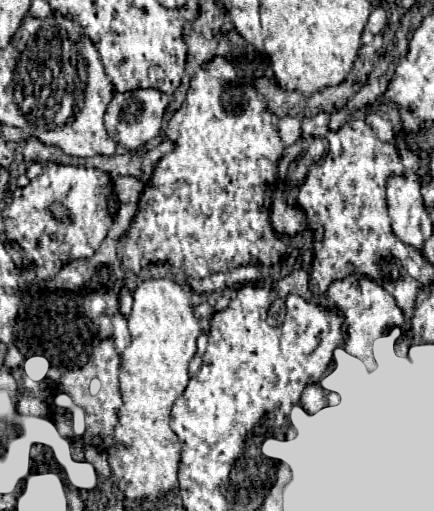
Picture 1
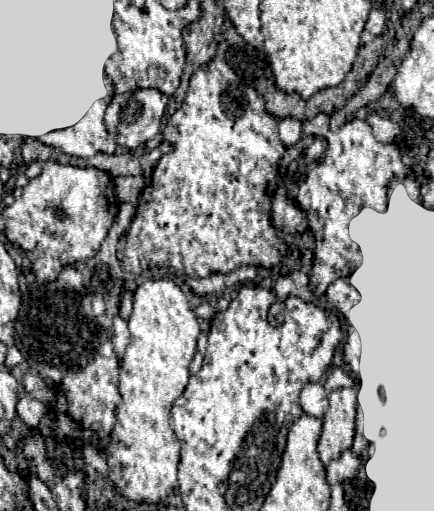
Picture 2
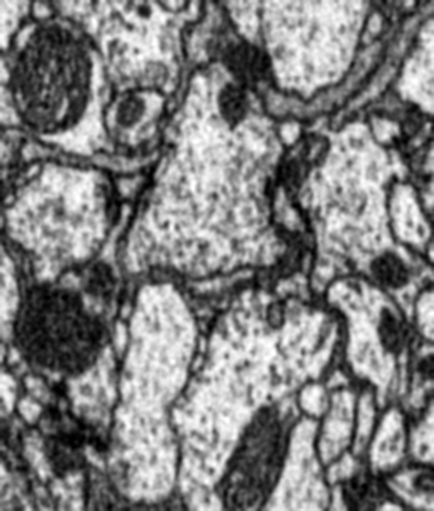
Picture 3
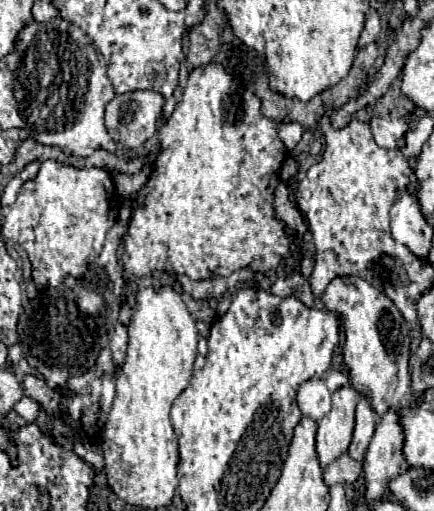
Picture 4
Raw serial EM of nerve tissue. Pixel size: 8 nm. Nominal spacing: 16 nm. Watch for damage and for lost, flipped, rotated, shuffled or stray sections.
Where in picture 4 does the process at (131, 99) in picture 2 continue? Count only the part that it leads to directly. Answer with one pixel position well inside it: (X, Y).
(131, 118)

